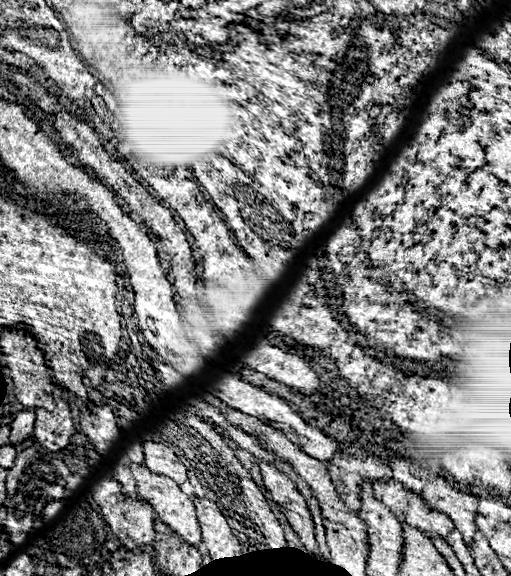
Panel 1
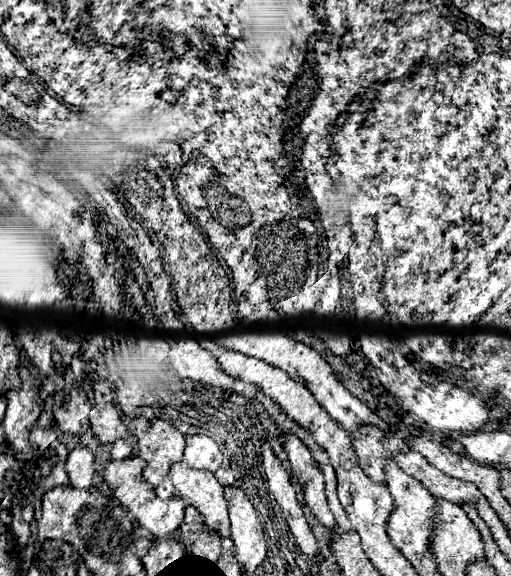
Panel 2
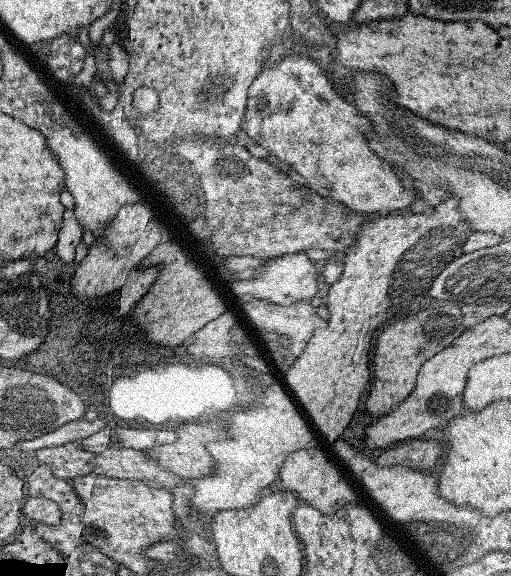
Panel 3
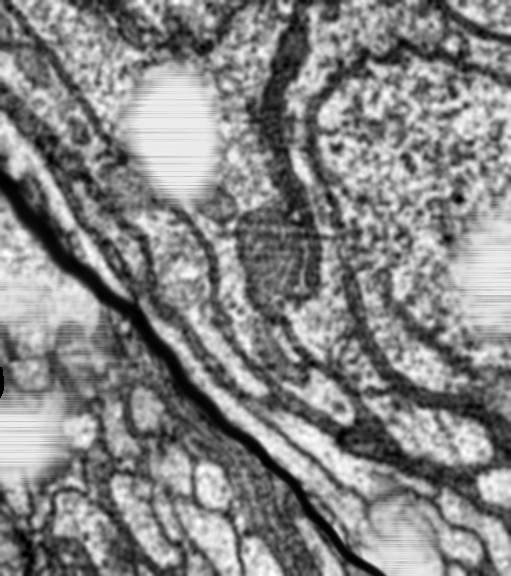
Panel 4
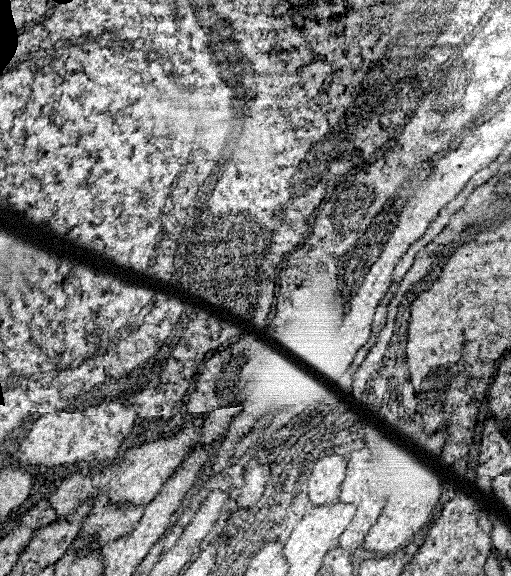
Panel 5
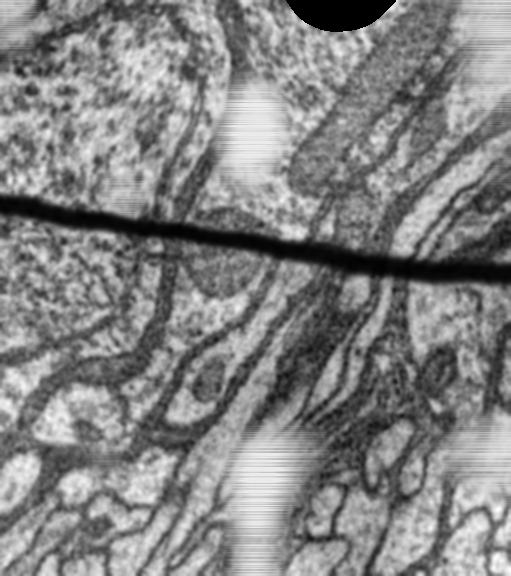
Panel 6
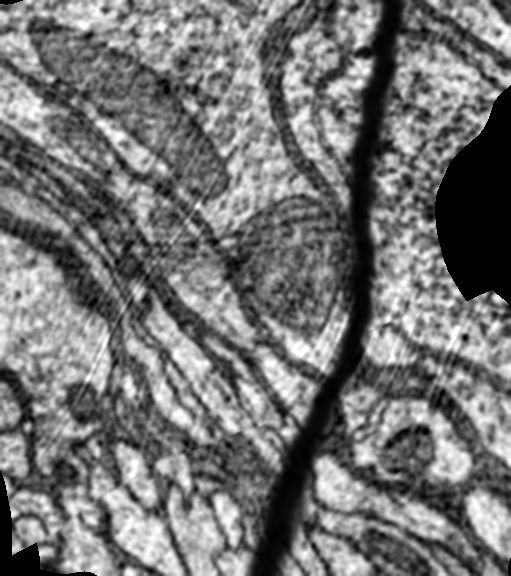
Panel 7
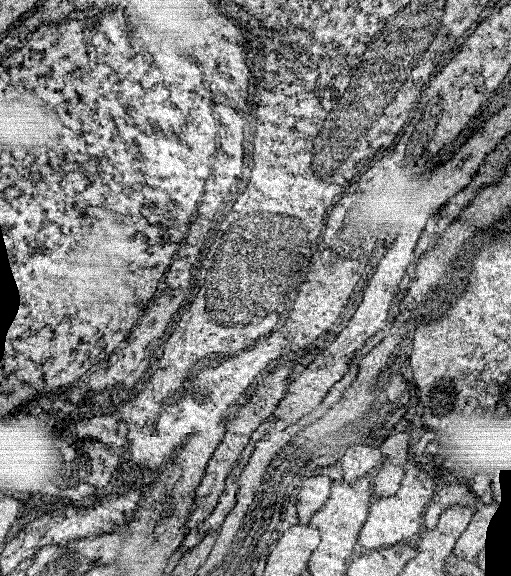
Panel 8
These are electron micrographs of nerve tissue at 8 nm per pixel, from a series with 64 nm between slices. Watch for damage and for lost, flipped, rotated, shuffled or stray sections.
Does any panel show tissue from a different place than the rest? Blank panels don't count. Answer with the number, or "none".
3

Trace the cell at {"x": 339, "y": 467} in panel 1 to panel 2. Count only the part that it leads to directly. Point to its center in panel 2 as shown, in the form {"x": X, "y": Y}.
{"x": 373, "y": 446}

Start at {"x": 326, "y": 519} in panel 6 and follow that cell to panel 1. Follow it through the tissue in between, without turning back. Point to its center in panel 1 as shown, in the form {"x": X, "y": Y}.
{"x": 159, "y": 459}

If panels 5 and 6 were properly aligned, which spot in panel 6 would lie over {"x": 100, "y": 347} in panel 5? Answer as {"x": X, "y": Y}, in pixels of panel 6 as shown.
{"x": 82, "y": 327}

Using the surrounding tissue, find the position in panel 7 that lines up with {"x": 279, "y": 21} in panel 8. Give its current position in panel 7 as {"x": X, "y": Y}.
{"x": 243, "y": 26}

